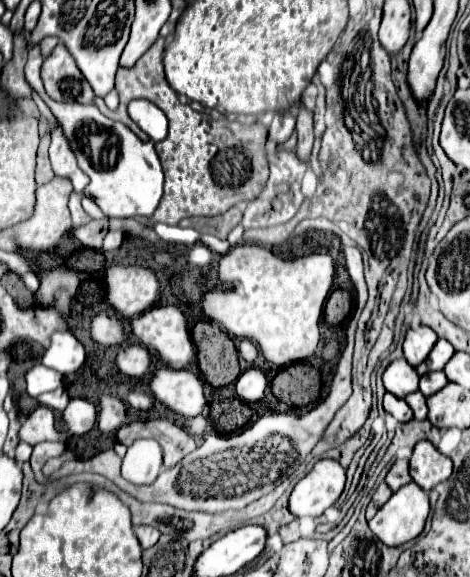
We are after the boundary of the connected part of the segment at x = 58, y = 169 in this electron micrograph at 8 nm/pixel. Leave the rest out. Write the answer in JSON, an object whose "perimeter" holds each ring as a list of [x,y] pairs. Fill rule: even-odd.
{"perimeter":[[[57,126],[51,132],[51,148],[49,148],[49,156],[51,156],[51,166],[55,176],[63,176],[69,178],[73,184],[75,192],[83,192],[85,186],[89,184],[89,176],[79,168],[77,158],[69,146],[69,140],[65,138],[61,126]]]}

